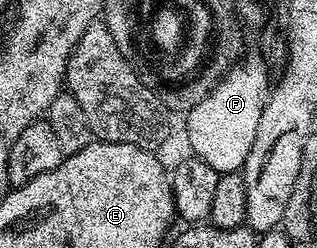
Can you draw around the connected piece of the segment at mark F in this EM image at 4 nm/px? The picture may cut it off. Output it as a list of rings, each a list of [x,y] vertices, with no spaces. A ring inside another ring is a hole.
[[[250,59],[249,65],[241,65],[237,74],[219,83],[219,87],[184,118],[192,156],[203,159],[207,167],[215,167],[219,174],[236,173],[245,168],[247,151],[251,151],[251,143],[255,143],[255,131],[259,131],[259,119],[271,92],[265,83],[271,77],[269,68],[267,61]]]

